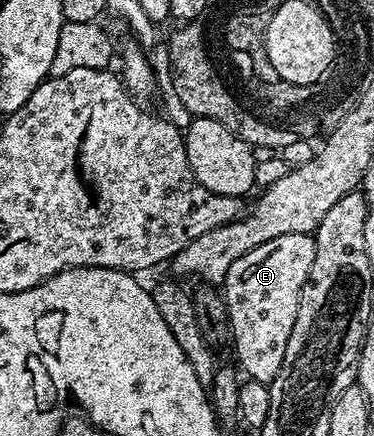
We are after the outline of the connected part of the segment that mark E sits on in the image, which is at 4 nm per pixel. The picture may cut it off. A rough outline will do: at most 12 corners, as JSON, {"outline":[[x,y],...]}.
{"outline":[[285,234],[228,268],[237,369],[280,372],[313,255]]}

